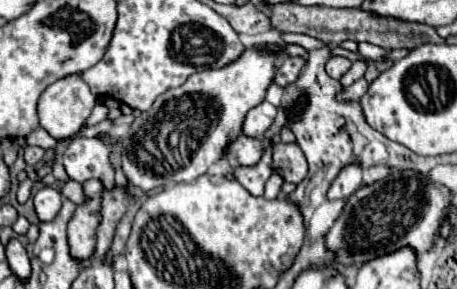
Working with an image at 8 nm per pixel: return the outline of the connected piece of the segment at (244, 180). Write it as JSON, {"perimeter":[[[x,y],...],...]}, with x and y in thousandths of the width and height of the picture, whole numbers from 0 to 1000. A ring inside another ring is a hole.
{"perimeter":[[[600,488],[582,502],[565,571],[547,571],[547,578],[530,571],[530,585],[512,585],[516,626],[556,682],[578,668],[578,633],[595,606],[595,529],[600,529]]]}

